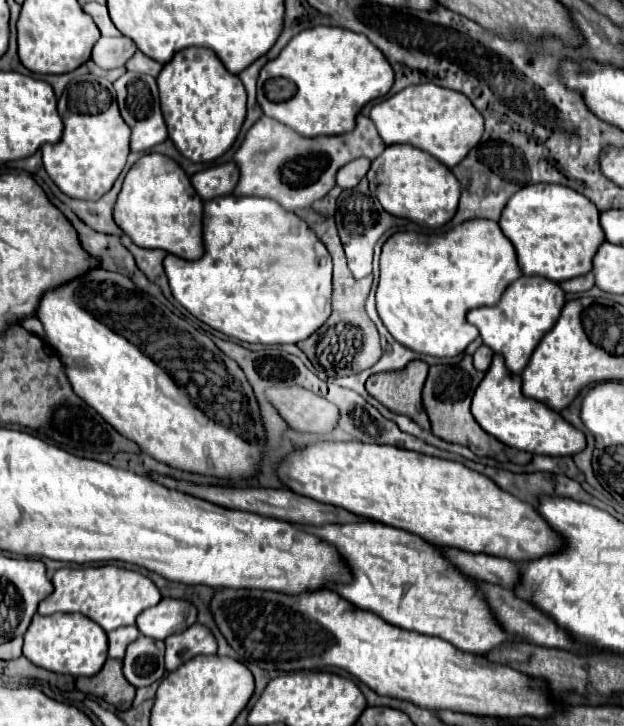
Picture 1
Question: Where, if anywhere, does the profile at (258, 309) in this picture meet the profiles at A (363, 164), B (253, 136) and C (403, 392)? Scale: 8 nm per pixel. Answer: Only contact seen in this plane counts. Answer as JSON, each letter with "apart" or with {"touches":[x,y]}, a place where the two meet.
{"A":"apart","B":{"touches":[266,198]},"C":"apart"}

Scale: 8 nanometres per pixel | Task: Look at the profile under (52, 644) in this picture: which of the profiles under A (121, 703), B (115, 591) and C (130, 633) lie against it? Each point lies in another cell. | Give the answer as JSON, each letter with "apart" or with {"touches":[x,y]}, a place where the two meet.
{"A":{"touches":[95,674]},"B":{"touches":[76,613]},"C":{"touches":[108,645]}}

